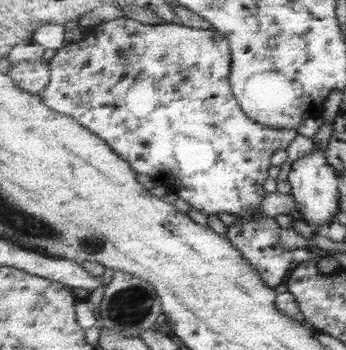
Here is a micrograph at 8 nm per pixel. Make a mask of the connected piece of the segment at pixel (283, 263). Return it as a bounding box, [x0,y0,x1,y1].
[40,17,321,288]

